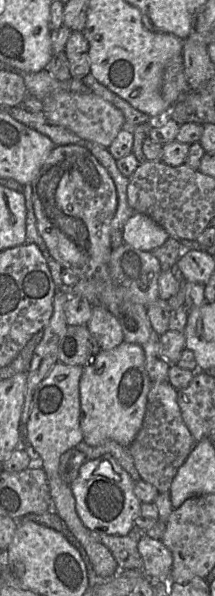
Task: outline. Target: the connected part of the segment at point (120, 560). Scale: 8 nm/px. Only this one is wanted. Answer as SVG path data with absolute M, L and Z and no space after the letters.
M133 526L125 536L96 532L97 540L103 544L117 562L119 570L142 570L143 561L137 546L146 530Z

